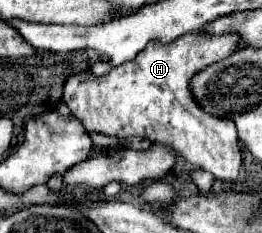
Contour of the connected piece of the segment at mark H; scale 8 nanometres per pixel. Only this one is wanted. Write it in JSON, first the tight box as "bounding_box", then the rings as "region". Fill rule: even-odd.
{"bounding_box":[62,32,242,182],"region":[[[190,32],[170,44],[148,44],[148,48],[142,50],[136,56],[136,60],[120,64],[100,78],[88,74],[88,72],[72,74],[64,84],[62,100],[64,100],[64,104],[68,104],[72,114],[82,120],[82,124],[86,126],[88,132],[112,136],[112,138],[118,138],[120,142],[124,142],[126,138],[132,138],[132,136],[146,136],[152,142],[160,142],[160,144],[174,148],[186,162],[212,172],[216,180],[232,182],[238,178],[240,164],[242,164],[240,144],[238,144],[234,122],[214,118],[214,116],[206,114],[202,108],[198,108],[196,100],[190,98],[190,80],[192,80],[194,72],[230,56],[230,52],[234,52],[236,48],[238,48],[238,36],[234,36],[234,34],[210,36],[204,32]]]}

